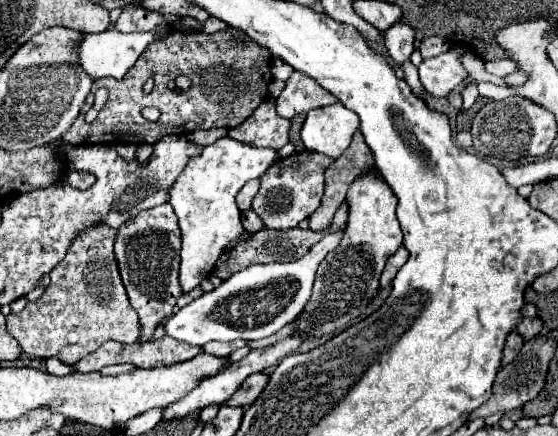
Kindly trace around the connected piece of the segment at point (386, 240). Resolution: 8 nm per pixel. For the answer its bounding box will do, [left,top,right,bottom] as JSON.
[294,172,402,336]

